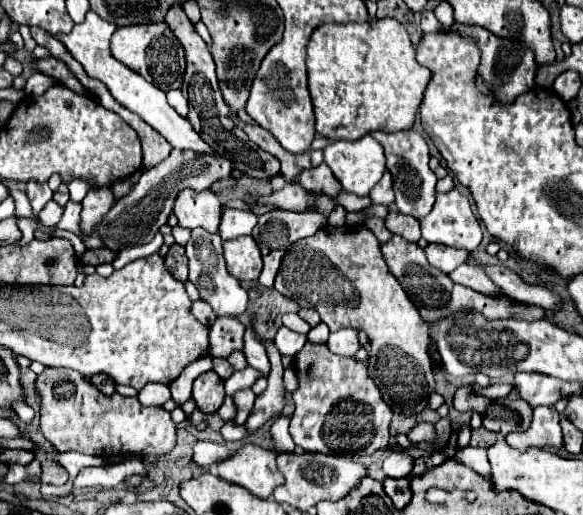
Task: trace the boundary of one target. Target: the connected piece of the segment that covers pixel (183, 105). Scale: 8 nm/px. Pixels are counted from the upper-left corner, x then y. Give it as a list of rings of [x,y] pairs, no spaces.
[[[176,89],[176,91],[168,91],[166,93],[166,97],[168,97],[168,101],[170,101],[170,105],[180,113],[180,115],[188,115],[188,99]]]

